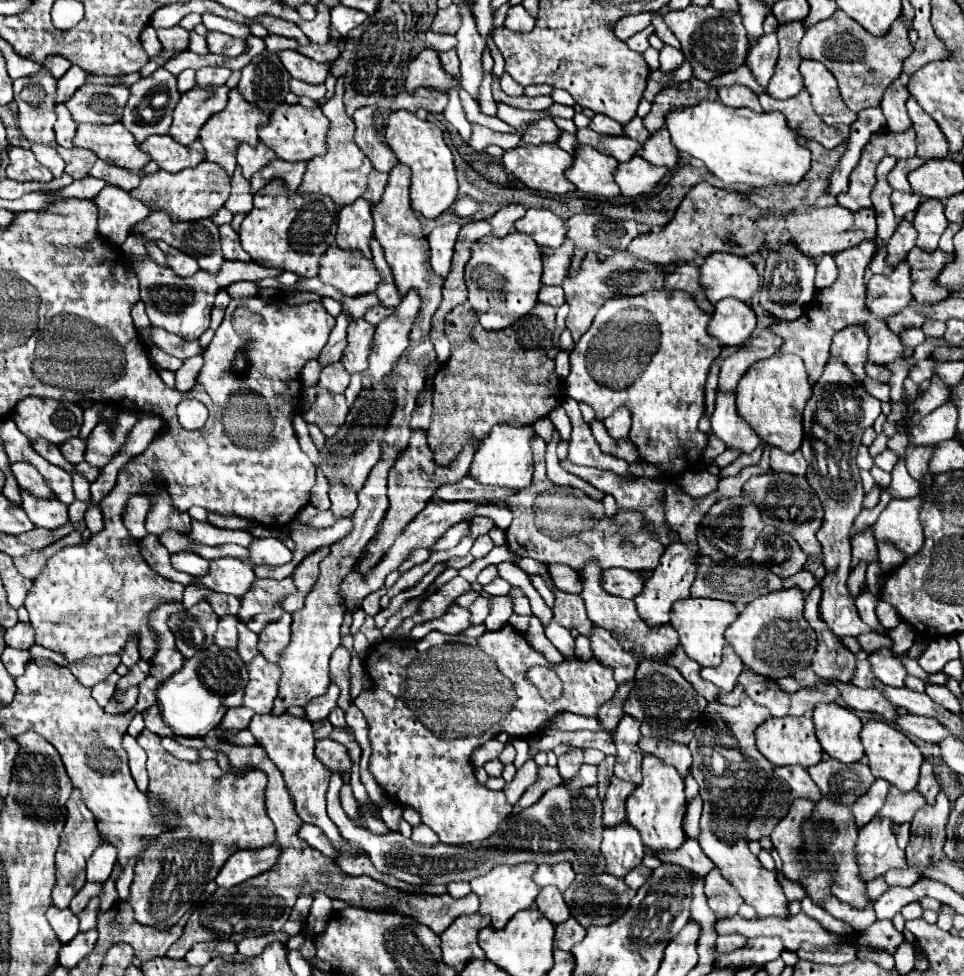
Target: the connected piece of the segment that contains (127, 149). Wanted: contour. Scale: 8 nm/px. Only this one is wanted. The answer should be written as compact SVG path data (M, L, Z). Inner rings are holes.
M111 123L103 127L79 125L73 145L89 149L101 161L133 171L139 177L143 177L141 171L151 161L151 157L137 147L133 135L125 131L123 123Z

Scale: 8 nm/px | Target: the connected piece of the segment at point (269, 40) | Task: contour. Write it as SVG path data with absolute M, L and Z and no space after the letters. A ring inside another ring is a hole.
M273 33L269 37L265 37L265 45L267 45L267 51L273 51L273 53L283 51L283 49L295 49L295 47L299 47L295 39L287 39L287 37L273 35Z

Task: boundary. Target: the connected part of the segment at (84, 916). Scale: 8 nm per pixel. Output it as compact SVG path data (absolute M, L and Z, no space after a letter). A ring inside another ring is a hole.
M93 897L87 907L77 915L79 917L79 925L81 925L81 931L89 931L89 929L95 929L97 927L97 913L99 913L99 897Z

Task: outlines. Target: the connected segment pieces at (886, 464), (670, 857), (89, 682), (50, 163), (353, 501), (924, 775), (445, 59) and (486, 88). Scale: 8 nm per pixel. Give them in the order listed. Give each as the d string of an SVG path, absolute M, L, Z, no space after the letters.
M885 449L883 453L879 453L877 457L875 457L875 465L879 467L879 469L883 469L883 471L893 471L893 467L897 465L897 461L899 461L899 457L891 451L891 449Z
M685 839L683 847L679 847L679 851L669 851L669 853L657 855L657 857L663 859L663 862L675 863L679 867L691 869L699 877L705 877L715 867L711 863L711 859L707 859L707 855L703 855L703 851L695 839Z
M103 655L103 657L87 657L75 665L71 665L71 673L79 679L85 687L95 687L99 681L107 679L117 665L121 663L119 655Z
M31 143L31 151L35 153L35 157L53 173L53 177L61 177L65 173L65 163L61 161L59 153L53 147L43 147L43 145L35 145Z
M331 483L329 497L333 497L331 511L333 511L335 519L351 515L355 511L355 507L357 507L357 493L347 491L347 487L339 487L339 483Z
M923 761L923 765L921 765L921 777L919 777L917 791L925 797L927 805L935 803L935 797L939 793L939 783L937 783L937 779L933 775L933 767L931 767L929 761Z
M455 49L445 51L445 53L441 53L439 57L441 57L441 67L443 67L443 71L445 71L453 81L459 81L459 57L455 55Z
M485 73L483 75L483 81L481 81L481 87L479 87L479 107L481 107L481 113L493 117L497 113L497 103L491 95L491 75Z

